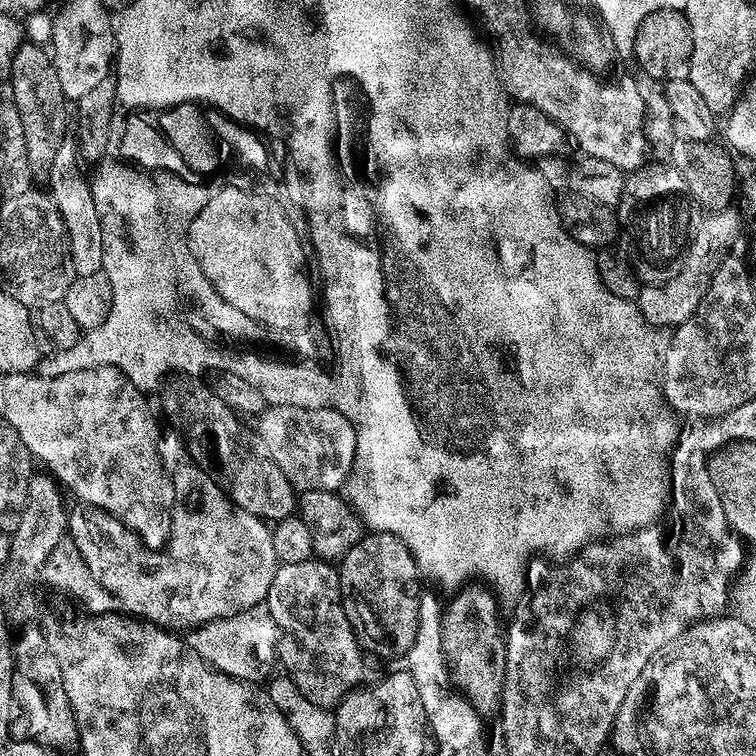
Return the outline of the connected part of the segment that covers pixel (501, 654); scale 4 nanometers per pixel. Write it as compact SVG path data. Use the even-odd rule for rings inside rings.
M472 586L459 591L440 618L440 650L447 675L457 684L465 700L480 710L487 700L503 701L504 671L508 665L508 645L496 616L498 600L491 591Z

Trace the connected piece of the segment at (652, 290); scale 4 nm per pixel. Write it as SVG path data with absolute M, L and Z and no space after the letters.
M733 207L707 211L704 218L695 223L689 235L688 246L681 259L680 267L674 276L669 275L661 284L643 285L636 299L639 313L650 321L655 329L675 329L697 309L702 296L709 288L714 274L725 256L731 251L730 246L737 240L742 228L742 216L733 211Z

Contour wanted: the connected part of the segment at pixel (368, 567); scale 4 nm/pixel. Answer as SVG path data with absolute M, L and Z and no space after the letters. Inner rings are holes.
M384 531L361 535L360 541L339 561L338 571L342 606L361 649L380 660L407 657L420 629L420 601L408 593L415 590L418 573L407 546Z

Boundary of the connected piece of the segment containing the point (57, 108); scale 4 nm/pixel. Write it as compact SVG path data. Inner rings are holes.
M21 43L12 59L11 76L10 101L18 108L19 117L22 118L30 174L33 181L44 182L50 174L50 166L54 166L54 154L58 154L58 146L62 146L70 132L70 101L62 92L51 55L36 44Z

